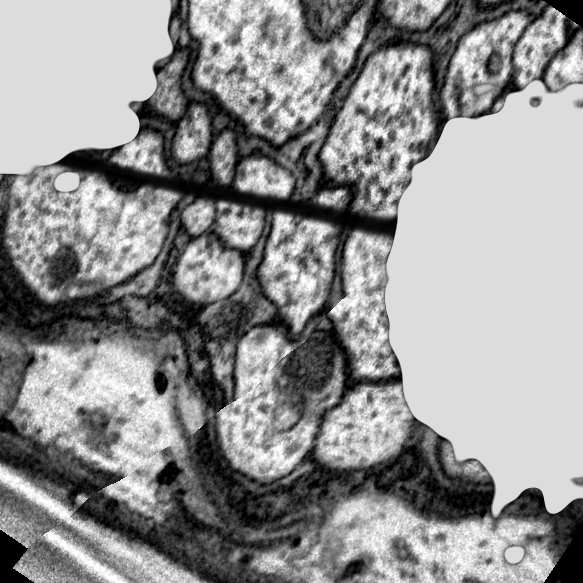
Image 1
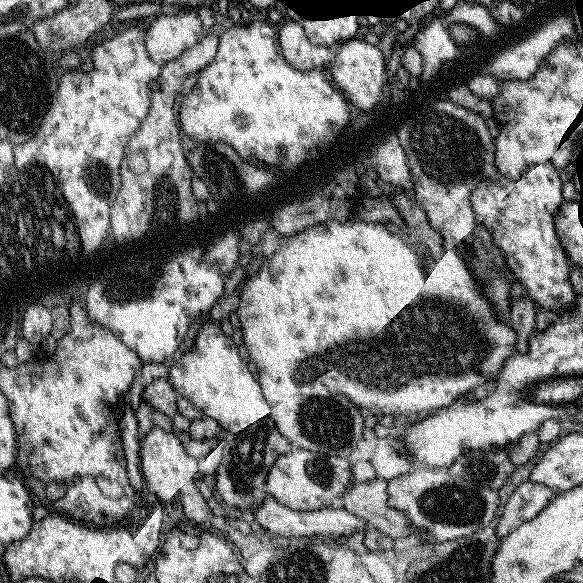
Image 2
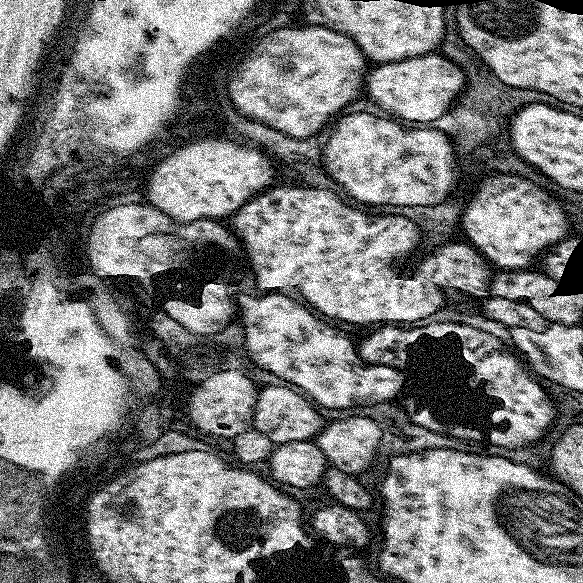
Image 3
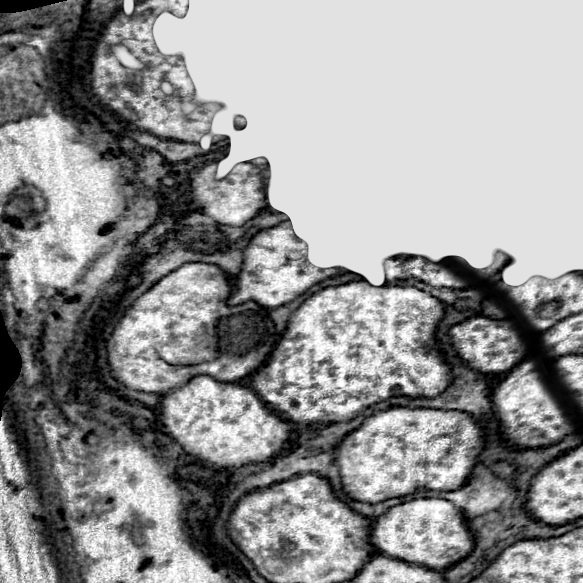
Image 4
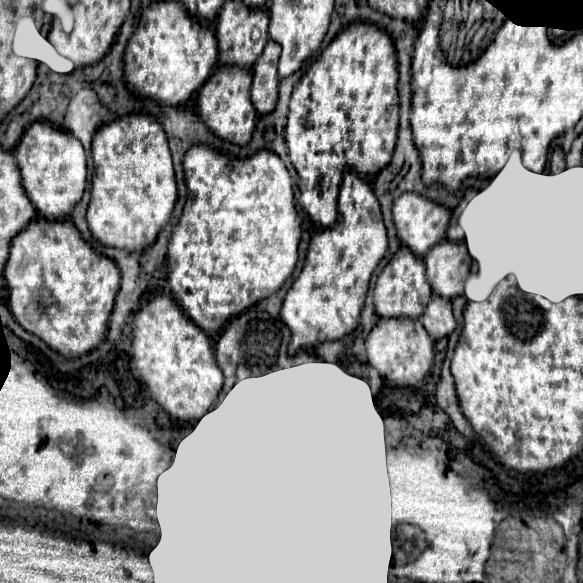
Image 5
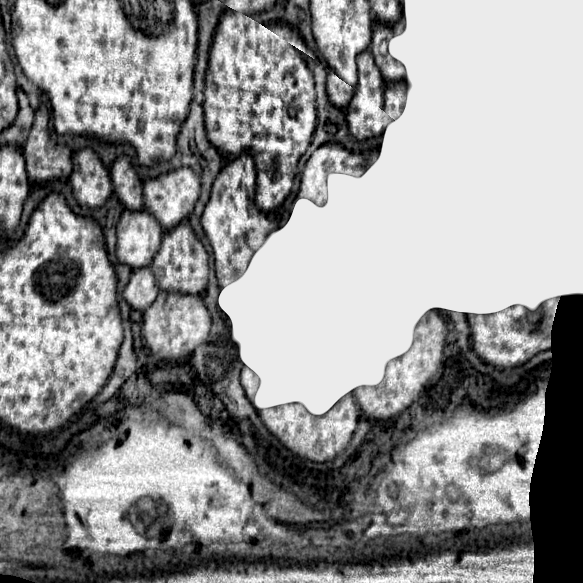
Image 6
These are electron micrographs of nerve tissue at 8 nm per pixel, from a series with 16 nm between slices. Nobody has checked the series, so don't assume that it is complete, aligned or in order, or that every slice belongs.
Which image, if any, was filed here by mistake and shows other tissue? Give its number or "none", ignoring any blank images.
2

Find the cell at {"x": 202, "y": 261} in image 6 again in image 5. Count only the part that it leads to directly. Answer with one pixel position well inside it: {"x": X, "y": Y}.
{"x": 401, "y": 291}

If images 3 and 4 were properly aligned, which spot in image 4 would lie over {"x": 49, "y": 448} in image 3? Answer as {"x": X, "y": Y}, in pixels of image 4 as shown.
{"x": 48, "y": 138}

